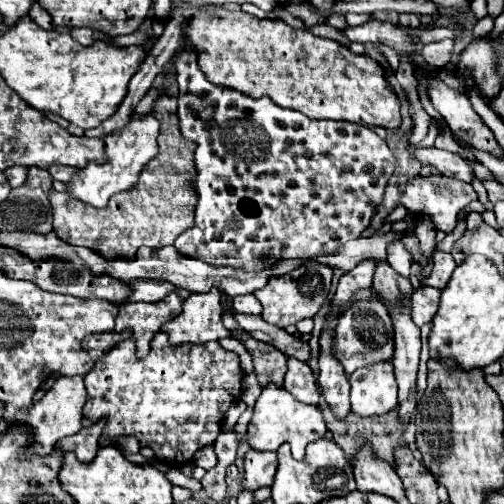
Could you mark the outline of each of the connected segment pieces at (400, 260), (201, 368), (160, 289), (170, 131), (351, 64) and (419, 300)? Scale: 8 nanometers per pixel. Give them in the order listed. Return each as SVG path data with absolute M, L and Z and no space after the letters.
M396 241L390 245L390 249L387 249L387 261L404 277L410 277L410 253L406 251L404 243L402 241Z
M160 331L144 359L136 357L132 337L120 341L114 349L110 349L110 353L106 353L106 357L102 357L102 361L96 361L94 369L84 377L84 383L88 391L84 415L92 421L106 417L104 435L132 435L142 447L150 447L160 461L178 467L190 463L198 449L216 441L228 407L240 399L242 369L238 355L222 349L220 343L170 345L170 341L166 341L166 333Z
M140 279L140 281L132 281L130 283L130 297L128 301L146 301L146 303L152 303L152 301L160 301L164 299L166 293L178 289L174 287L172 283L168 281L162 281L162 279Z
M160 95L152 107L154 117L160 121L158 155L142 169L138 183L130 191L116 193L106 209L94 209L84 201L70 197L68 191L50 191L50 203L54 209L54 233L70 243L94 249L104 257L134 257L138 247L146 245L152 249L172 245L174 239L194 225L196 193L190 189L190 179L194 177L194 149L192 141L186 141L178 129L176 97Z
M204 5L198 9L198 13L188 19L186 23L186 43L192 45L192 49L196 51L198 55L198 67L202 69L202 73L206 75L206 79L214 85L222 85L222 87L230 87L230 89L236 89L248 97L264 97L268 95L276 105L280 107L286 107L286 109L294 109L294 111L300 111L312 119L344 119L344 121L352 121L352 123L362 123L362 125L380 125L380 127L398 127L400 125L400 103L398 103L398 97L396 93L392 91L392 87L386 83L384 79L384 69L380 67L378 61L374 61L372 57L368 55L356 55L352 53L348 47L332 41L332 39L324 39L324 37L316 37L312 35L310 31L306 29L292 29L288 27L284 21L278 21L278 19L258 19L254 15L248 15L244 11L228 11L226 7L216 7L216 5Z
M422 287L422 289L414 291L414 295L412 295L412 321L418 327L430 323L438 311L438 301L440 301L440 289Z

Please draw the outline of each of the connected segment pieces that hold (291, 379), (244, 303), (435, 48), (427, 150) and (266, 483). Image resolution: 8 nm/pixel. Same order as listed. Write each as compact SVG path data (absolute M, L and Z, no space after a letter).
M288 357L288 371L284 377L284 389L290 391L302 403L318 403L316 381L308 363L298 361L296 357Z
M238 295L234 297L234 309L244 315L260 315L260 305L254 295Z
M444 39L444 41L436 41L436 43L428 43L422 47L420 55L426 59L426 63L434 69L442 69L450 63L452 57L452 47L454 41L452 39Z
M420 147L420 151L414 151L414 157L422 165L430 165L446 177L454 177L454 179L460 179L466 183L470 183L474 177L472 167L456 153L450 153L450 151L438 149L438 147Z
M250 449L244 457L244 481L242 487L244 489L260 489L260 487L270 487L274 481L274 473L276 473L276 465L278 465L278 457L274 451L256 451Z

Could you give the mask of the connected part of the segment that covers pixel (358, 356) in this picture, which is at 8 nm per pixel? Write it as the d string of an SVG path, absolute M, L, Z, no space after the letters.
M378 299L370 301L358 301L354 303L338 321L336 325L336 341L334 341L334 353L342 361L346 373L356 371L358 367L376 363L380 359L390 359L394 353L394 341L392 341L392 323L388 317L386 303Z

